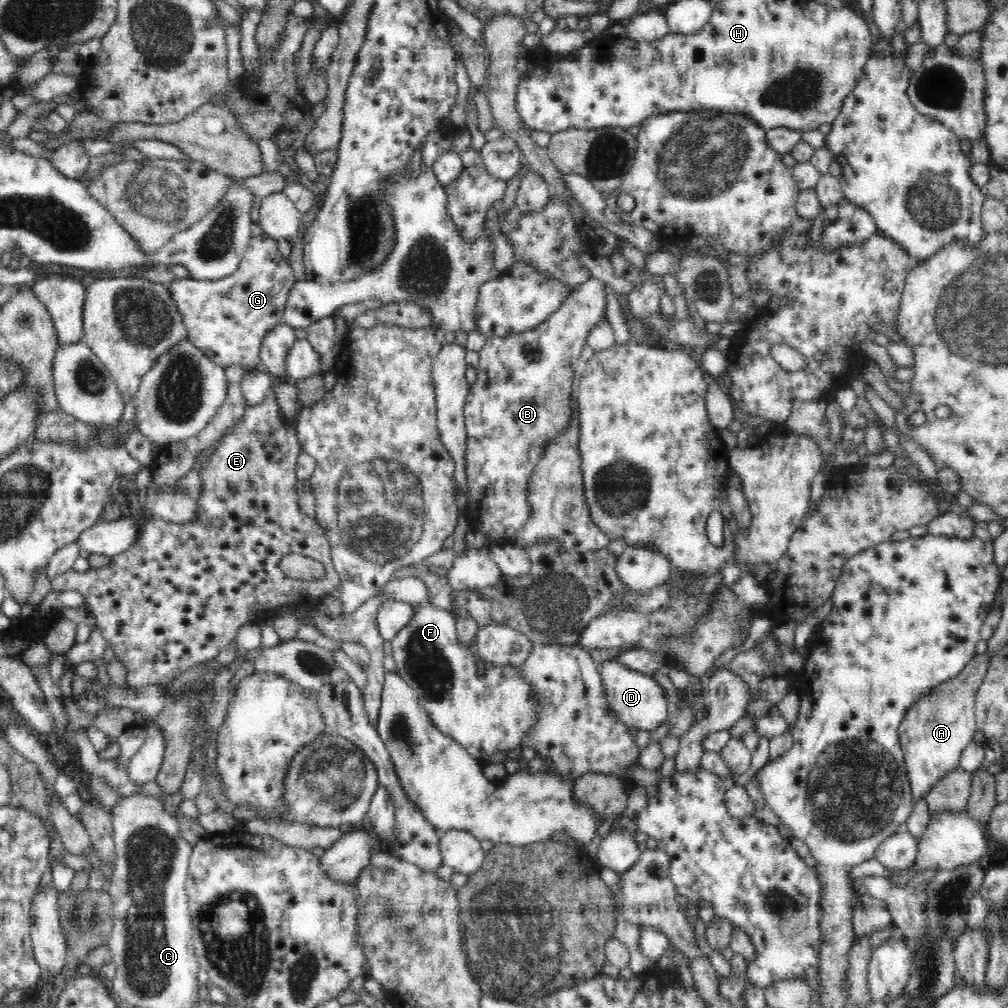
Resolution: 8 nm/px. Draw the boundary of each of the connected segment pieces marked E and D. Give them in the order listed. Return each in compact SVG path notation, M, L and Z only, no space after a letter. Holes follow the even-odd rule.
M273 386L268 390L268 394L260 400L260 404L249 405L244 410L244 416L242 420L238 420L232 428L228 428L226 436L216 442L217 448L213 450L214 454L209 454L210 458L206 456L200 466L198 466L199 476L202 480L201 491L196 499L198 508L202 508L200 514L206 514L206 518L222 518L224 524L220 530L214 530L212 526L208 526L204 520L200 520L202 516L198 514L196 520L192 522L186 522L186 524L176 524L175 522L166 522L159 517L150 516L142 522L140 534L136 538L136 542L132 542L122 554L116 554L116 558L110 558L110 563L107 566L101 568L90 568L86 572L78 572L73 568L64 572L64 574L58 574L51 580L51 590L76 590L84 596L84 606L87 608L87 612L93 617L93 622L99 627L101 634L105 638L108 646L114 649L114 653L118 661L120 661L126 669L128 687L130 689L146 689L147 687L166 687L174 681L186 670L191 669L199 663L206 663L212 661L220 652L222 652L226 646L230 645L230 642L234 640L240 626L254 622L260 612L264 610L274 610L276 606L283 606L287 604L310 606L314 598L324 597L328 592L336 589L340 584L340 577L335 571L333 560L331 559L331 546L324 532L324 529L319 525L319 522L315 518L311 518L306 515L300 509L298 505L298 483L294 468L296 468L296 461L298 456L302 453L302 448L297 439L296 420L294 424L287 424L282 418L278 403L276 402ZM288 554L298 554L300 556L307 556L313 558L318 562L321 562L326 569L326 576L324 578L316 578L316 580L298 580L297 578L290 578L286 576L282 570L279 569L280 560Z
M606 660L600 666L600 675L606 692L606 700L619 722L632 726L636 730L650 732L668 720L670 715L667 712L665 691L653 677L638 673L615 660Z

